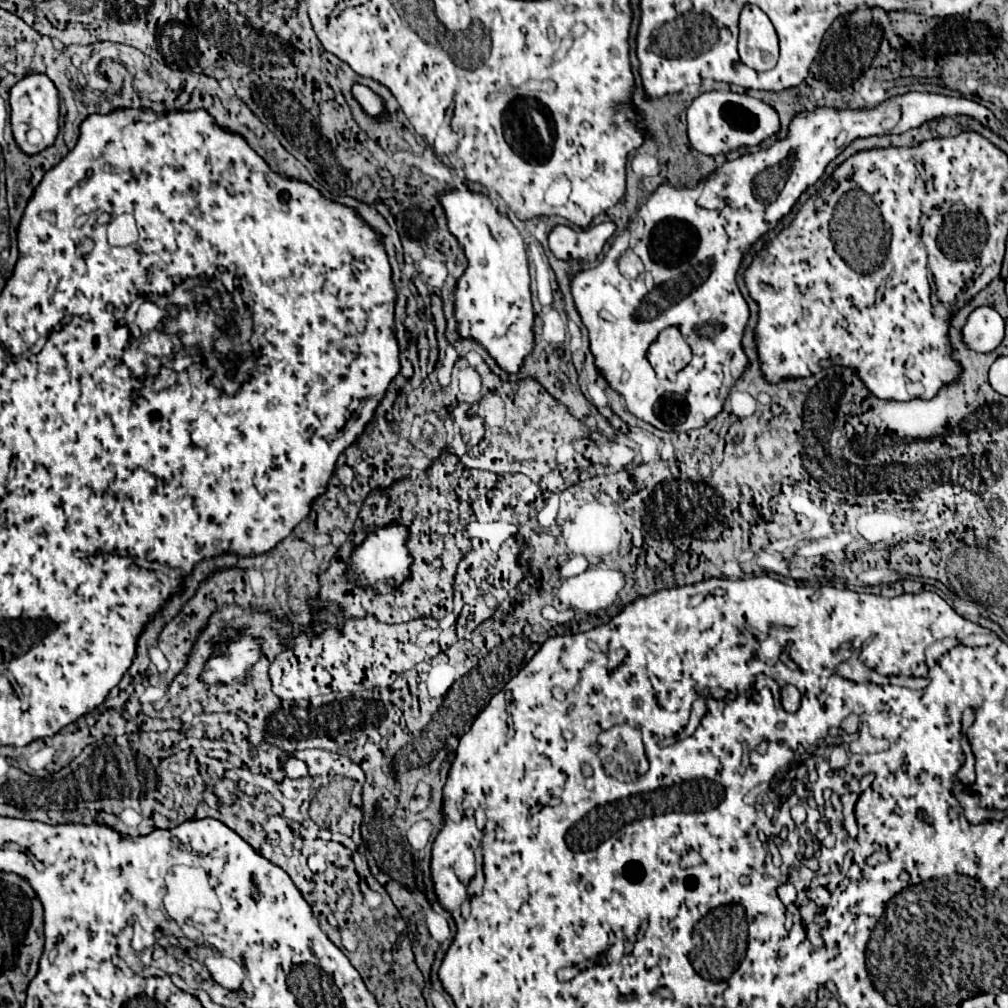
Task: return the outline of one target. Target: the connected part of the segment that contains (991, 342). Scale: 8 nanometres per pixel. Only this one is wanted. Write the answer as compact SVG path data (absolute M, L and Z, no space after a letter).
M977 307L963 325L963 343L977 353L991 353L1003 341L1003 319L993 307Z

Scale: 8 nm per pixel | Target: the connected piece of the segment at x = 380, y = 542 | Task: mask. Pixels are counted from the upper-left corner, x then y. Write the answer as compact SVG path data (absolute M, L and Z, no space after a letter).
M391 523L385 529L377 529L367 535L367 539L353 549L351 553L351 563L349 563L349 573L353 575L353 581L363 587L377 587L377 585L389 585L397 587L409 577L409 565L413 559L409 557L409 551L405 547L407 539L407 529Z

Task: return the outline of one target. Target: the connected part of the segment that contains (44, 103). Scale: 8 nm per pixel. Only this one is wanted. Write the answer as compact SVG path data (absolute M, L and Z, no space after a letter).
M29 73L15 83L10 89L8 104L13 135L23 151L33 151L33 143L29 141L29 131L33 125L59 125L59 93L55 83L45 73Z

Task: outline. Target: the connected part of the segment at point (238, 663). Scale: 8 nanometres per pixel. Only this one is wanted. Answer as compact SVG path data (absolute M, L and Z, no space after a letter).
M227 635L229 639L229 647L225 651L221 651L219 657L211 657L207 661L207 667L205 671L201 673L201 681L207 683L207 685L215 685L215 683L233 683L233 681L241 681L245 683L247 681L247 669L261 659L261 641L251 637L251 635L239 635L239 637L231 637Z

